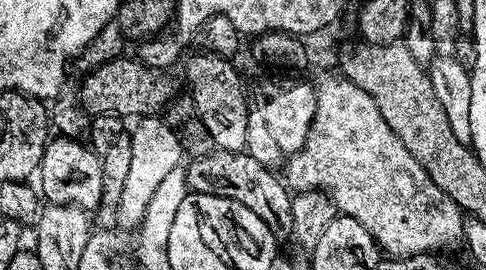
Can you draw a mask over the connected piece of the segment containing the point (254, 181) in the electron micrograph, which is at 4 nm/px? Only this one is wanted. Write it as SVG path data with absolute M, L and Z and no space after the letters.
M213 150L205 156L195 157L189 164L192 165L187 165L186 171L188 173L188 187L191 191L202 194L213 192L216 196L230 198L234 202L242 202L242 206L246 206L246 210L254 210L254 214L258 214L258 218L262 218L262 222L266 222L266 226L270 226L270 230L275 234L277 241L284 242L284 239L287 241L291 237L293 193L289 191L285 181L273 169L262 166L262 162L250 158L245 151L221 152Z

